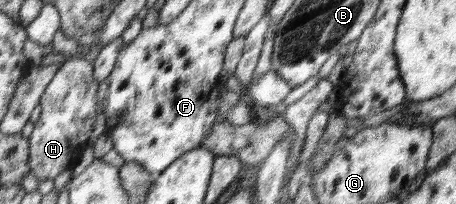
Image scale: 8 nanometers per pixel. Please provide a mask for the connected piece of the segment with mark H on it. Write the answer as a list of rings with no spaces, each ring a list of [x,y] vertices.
[[[84,57],[64,61],[54,79],[41,96],[42,111],[28,142],[31,173],[41,180],[54,180],[60,172],[71,168],[82,157],[94,121],[99,84],[93,76],[93,64]]]

